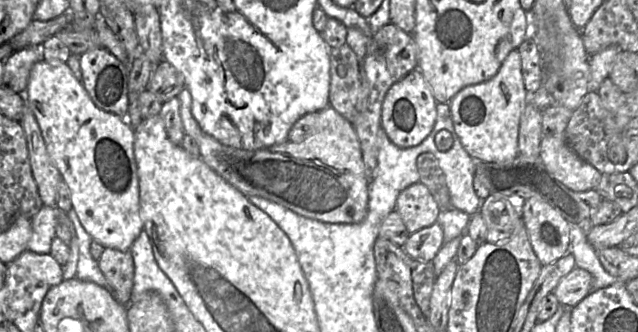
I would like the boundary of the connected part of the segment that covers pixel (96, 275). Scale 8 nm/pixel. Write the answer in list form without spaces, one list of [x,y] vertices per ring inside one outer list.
[[[73,208],[67,212],[67,215],[73,224],[79,247],[76,278],[96,283],[101,287],[109,288],[109,284],[99,268],[98,261],[93,259],[90,253],[91,236],[81,225]]]

